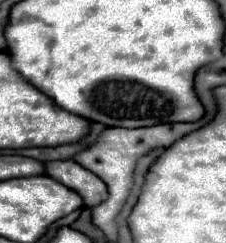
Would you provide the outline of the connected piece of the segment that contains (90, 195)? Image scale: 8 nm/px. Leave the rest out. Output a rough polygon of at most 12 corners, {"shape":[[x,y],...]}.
{"shape":[[49,161],[47,175],[77,191],[85,207],[109,197],[107,185],[75,161]]}

